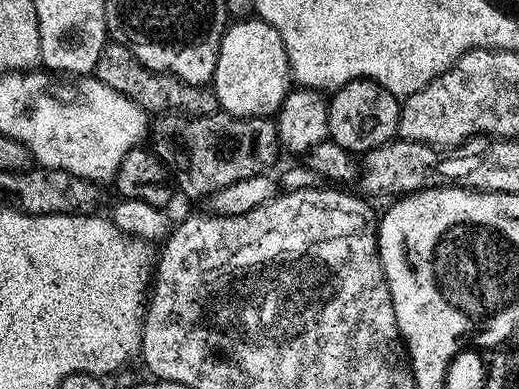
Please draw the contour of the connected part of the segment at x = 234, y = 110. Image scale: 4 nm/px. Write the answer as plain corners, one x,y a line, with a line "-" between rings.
252,16
228,25
217,56
213,89
220,107
233,118
271,116
283,107
285,95
293,89
291,61
285,44
268,22

